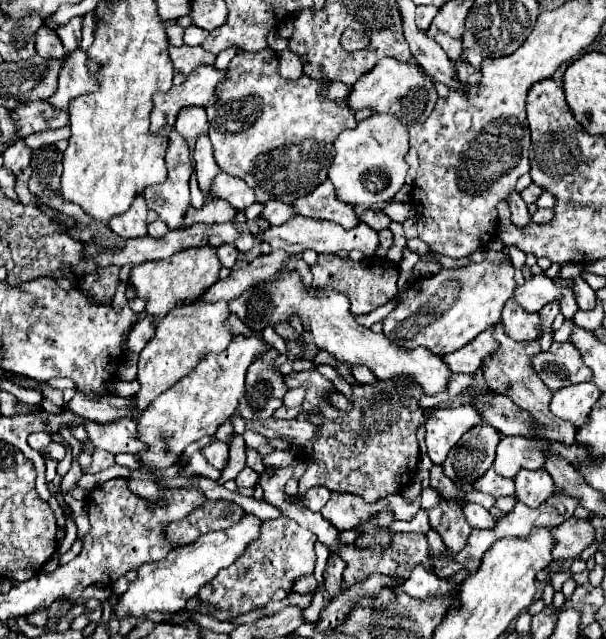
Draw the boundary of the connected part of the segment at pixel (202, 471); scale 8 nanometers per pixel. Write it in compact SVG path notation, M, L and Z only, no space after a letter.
M206 436L198 440L198 442L194 442L190 444L184 451L188 457L191 457L188 465L183 469L183 474L186 476L191 475L203 475L207 478L212 479L213 481L218 481L221 476L221 471L215 469L211 466L202 453L199 451L200 448L203 448L210 442L217 440L215 436Z

